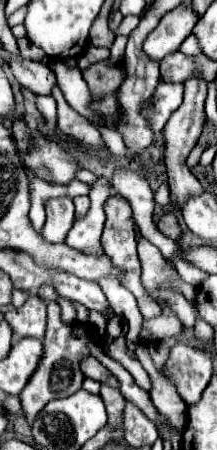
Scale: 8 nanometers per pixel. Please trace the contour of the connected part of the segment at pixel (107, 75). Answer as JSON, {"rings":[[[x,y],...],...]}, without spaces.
{"rings":[[[108,62],[92,64],[82,74],[94,96],[104,96],[108,92],[114,92],[118,88],[118,84],[122,84],[122,80],[124,80],[124,70],[120,66],[108,64]]]}

